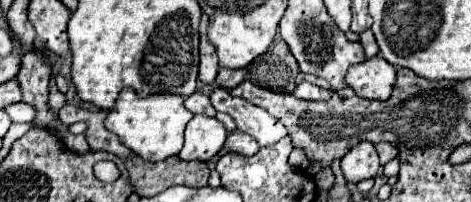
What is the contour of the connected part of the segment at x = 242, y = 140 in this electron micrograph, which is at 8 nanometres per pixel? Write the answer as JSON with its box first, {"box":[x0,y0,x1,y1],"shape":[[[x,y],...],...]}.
{"box":[210,130,259,163],"shape":[[[236,130],[233,133],[228,133],[223,149],[217,153],[210,161],[217,163],[219,159],[225,153],[243,153],[243,155],[253,155],[255,151],[259,149],[259,143],[253,139],[250,135],[243,133],[242,131]]]}

